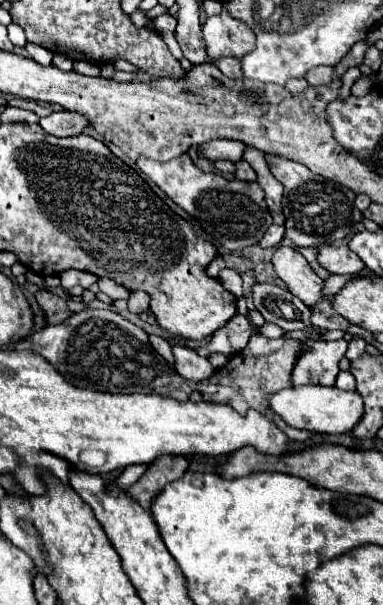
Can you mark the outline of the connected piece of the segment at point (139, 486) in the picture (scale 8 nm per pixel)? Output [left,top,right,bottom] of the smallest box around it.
[129,457,191,509]

